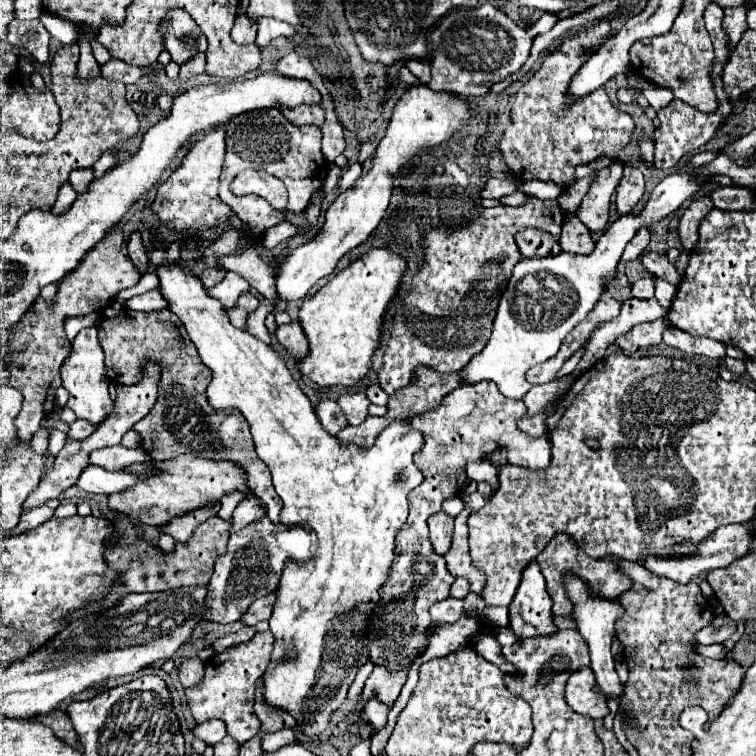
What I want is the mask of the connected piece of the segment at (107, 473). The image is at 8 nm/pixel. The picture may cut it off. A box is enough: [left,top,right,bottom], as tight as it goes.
[75,464,141,494]

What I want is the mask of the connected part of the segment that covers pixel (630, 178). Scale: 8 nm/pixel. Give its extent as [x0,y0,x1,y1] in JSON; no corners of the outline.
[617,166,645,214]

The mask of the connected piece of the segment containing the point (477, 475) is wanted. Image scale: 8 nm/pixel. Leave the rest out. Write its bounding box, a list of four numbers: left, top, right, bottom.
[467,462,499,490]

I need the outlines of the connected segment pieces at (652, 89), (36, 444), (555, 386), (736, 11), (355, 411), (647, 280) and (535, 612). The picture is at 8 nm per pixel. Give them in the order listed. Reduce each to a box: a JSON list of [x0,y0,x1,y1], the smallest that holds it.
[[643,86,673,110],[31,428,49,452],[523,374,575,416],[723,6,747,52],[339,392,369,424],[633,276,655,298],[509,560,557,638]]

